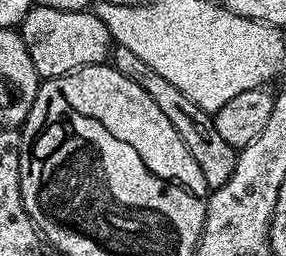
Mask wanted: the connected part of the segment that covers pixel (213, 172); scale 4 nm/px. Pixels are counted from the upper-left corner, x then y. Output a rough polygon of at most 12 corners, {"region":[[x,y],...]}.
{"region":[[134,51],[113,69],[162,107],[209,190],[234,175],[238,151],[213,114],[186,99]]}

